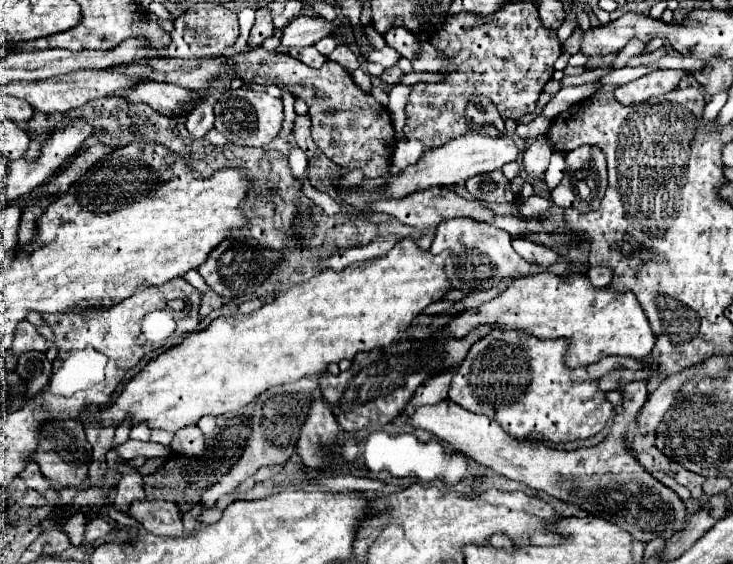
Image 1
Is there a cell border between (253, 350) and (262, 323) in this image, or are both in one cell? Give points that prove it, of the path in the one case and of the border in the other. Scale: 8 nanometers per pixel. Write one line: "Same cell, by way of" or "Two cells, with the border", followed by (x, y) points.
Same cell, by way of (257, 337)

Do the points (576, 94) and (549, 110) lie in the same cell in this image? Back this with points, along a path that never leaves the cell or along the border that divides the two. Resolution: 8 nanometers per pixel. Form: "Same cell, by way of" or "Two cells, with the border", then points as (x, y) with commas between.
Same cell, by way of (558, 102)

